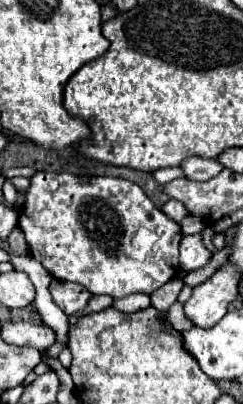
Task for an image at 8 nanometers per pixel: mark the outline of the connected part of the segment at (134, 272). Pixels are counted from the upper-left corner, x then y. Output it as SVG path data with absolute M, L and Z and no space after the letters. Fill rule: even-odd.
M39 170L31 178L31 186L27 188L27 202L25 202L23 212L19 214L19 228L25 232L25 238L27 238L27 244L29 244L29 254L37 262L41 262L53 278L81 284L91 294L107 294L111 298L123 298L123 296L129 296L129 294L135 294L135 292L153 294L157 288L161 288L165 282L175 278L177 272L179 272L179 242L181 242L181 236L183 236L179 224L173 222L171 218L167 218L159 208L155 208L155 204L145 196L145 192L137 184L133 184L129 180L123 180L123 178L109 178L109 176L79 178L79 176L69 174L69 172L43 172L43 170Z

